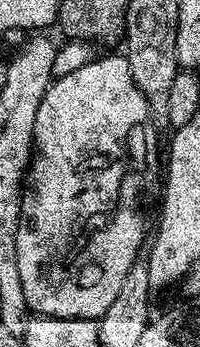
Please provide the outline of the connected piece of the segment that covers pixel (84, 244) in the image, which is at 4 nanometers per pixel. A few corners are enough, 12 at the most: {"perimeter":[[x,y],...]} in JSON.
{"perimeter":[[125,55],[51,83],[16,230],[27,309],[100,318],[140,256]]}

